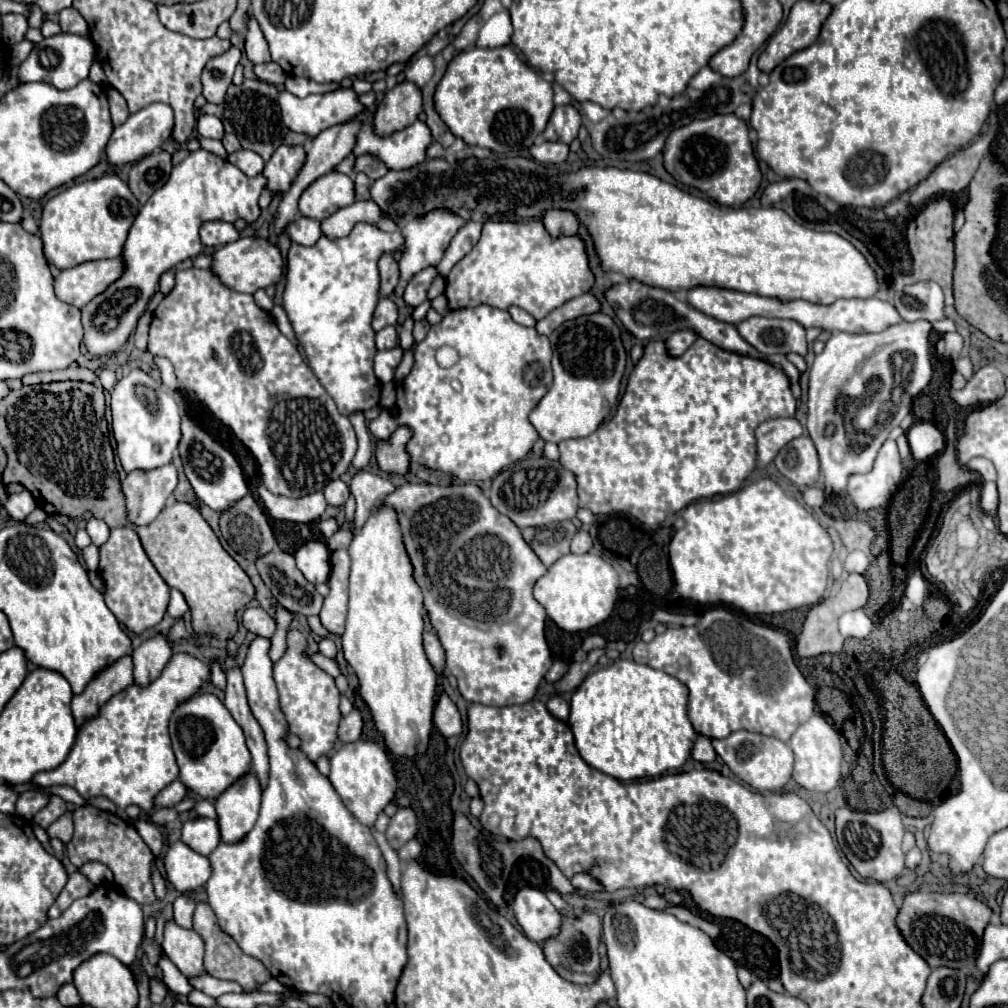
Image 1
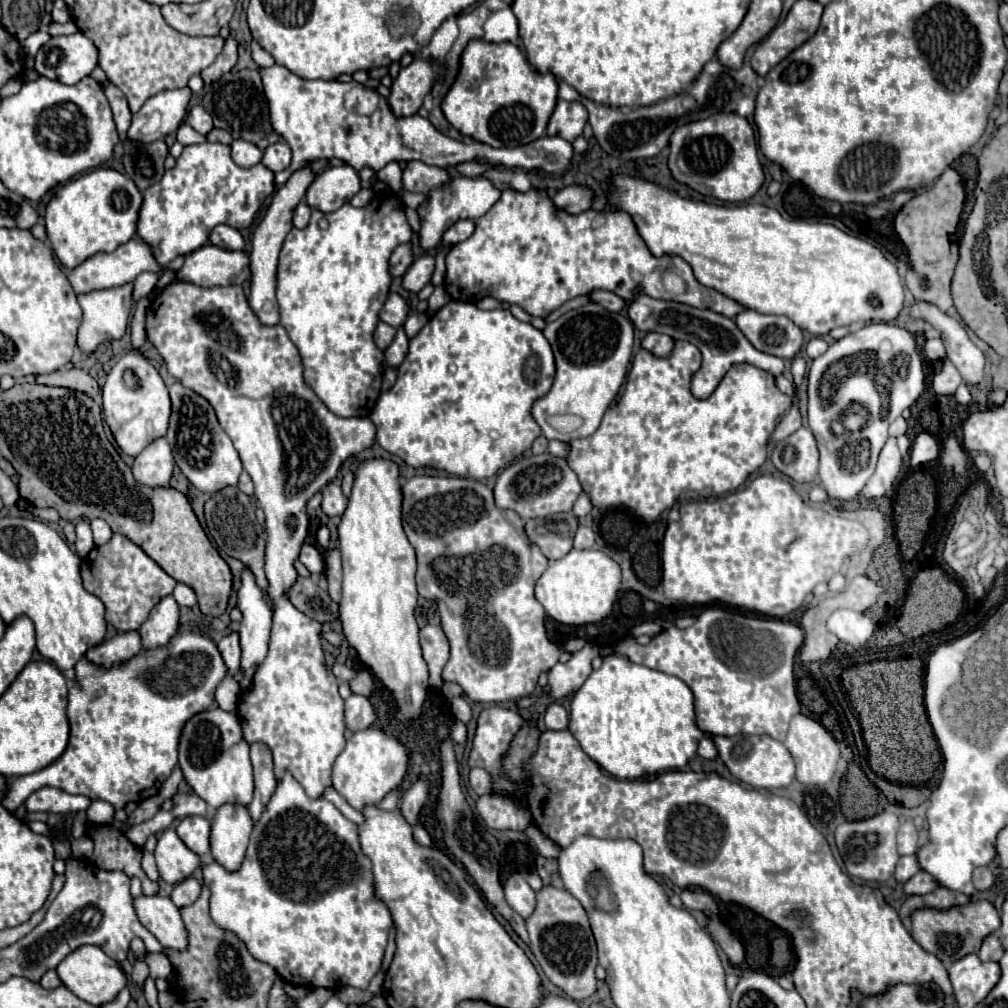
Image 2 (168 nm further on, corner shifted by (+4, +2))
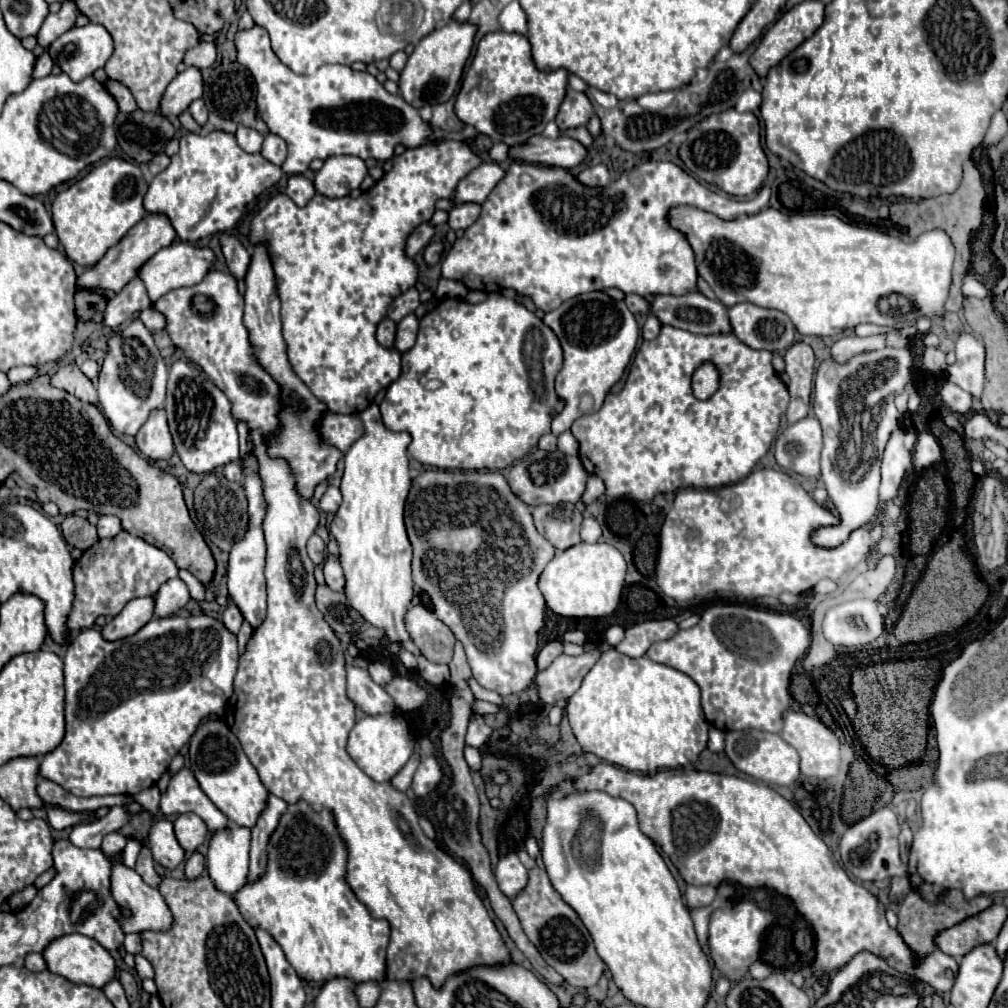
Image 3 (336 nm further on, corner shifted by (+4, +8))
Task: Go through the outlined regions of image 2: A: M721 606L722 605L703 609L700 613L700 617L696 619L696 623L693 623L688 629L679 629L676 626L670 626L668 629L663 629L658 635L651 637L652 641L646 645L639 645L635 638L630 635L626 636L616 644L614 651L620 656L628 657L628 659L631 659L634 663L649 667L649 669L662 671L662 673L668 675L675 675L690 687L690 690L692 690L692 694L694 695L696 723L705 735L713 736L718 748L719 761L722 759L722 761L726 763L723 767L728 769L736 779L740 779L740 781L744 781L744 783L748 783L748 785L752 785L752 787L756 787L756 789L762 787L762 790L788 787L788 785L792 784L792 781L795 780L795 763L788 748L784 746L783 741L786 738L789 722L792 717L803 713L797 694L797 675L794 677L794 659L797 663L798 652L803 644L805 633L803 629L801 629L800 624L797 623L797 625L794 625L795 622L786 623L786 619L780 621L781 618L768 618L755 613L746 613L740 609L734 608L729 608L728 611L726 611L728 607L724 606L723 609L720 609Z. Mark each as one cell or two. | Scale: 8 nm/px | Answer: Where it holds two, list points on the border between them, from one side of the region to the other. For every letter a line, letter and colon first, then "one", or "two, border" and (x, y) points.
A: two, border (713, 736), (730, 736), (738, 733), (757, 734), (771, 736), (782, 742)

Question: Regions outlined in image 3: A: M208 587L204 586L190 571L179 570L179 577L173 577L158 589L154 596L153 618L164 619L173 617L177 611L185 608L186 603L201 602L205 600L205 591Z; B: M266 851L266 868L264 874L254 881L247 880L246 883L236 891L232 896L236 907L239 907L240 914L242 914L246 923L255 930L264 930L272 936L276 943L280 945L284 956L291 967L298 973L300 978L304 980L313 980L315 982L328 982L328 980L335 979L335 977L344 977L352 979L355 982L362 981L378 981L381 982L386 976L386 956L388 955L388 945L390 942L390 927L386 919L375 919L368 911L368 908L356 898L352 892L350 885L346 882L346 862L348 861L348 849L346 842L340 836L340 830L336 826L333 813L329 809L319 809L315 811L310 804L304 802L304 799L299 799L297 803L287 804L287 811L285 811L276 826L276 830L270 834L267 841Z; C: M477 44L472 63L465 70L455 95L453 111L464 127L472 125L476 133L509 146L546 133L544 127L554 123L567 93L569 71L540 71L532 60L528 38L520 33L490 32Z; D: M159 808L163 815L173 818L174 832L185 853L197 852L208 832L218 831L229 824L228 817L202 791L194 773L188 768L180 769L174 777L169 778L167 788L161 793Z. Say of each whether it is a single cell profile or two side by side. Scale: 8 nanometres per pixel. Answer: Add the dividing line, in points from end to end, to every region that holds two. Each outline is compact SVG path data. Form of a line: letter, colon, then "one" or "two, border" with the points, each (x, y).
A: two, border (179, 577), (185, 584), (192, 602)
B: one
C: one
D: two, border (173, 818), (183, 812), (194, 812), (201, 818), (209, 831)

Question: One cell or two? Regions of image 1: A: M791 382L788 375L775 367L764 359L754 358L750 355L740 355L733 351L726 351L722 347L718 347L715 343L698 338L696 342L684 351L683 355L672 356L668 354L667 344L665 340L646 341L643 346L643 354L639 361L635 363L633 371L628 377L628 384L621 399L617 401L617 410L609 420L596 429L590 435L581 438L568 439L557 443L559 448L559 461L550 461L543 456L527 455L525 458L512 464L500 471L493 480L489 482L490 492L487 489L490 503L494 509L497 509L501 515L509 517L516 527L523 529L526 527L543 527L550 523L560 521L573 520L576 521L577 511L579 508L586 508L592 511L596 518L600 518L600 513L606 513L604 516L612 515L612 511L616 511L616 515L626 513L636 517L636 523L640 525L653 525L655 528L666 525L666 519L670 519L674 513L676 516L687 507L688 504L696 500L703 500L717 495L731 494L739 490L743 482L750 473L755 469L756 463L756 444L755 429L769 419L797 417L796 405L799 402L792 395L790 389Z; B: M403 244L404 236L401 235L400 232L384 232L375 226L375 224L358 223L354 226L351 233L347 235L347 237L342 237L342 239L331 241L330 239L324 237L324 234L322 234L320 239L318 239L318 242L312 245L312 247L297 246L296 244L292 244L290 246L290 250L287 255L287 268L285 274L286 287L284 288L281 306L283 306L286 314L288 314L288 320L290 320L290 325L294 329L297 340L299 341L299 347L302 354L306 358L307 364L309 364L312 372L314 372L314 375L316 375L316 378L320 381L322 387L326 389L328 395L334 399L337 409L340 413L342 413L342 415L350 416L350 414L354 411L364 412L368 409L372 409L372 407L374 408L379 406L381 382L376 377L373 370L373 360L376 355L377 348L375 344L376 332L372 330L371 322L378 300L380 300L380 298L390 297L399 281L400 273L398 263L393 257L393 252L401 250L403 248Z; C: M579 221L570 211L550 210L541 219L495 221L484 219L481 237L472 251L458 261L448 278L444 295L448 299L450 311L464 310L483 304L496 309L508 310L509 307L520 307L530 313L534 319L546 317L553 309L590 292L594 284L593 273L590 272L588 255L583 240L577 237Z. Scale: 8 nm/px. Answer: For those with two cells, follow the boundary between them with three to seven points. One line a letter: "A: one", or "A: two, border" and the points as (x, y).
A: two, border (559, 461), (575, 478), (579, 507)
B: two, border (392, 254), (383, 253), (376, 264), (379, 276), (378, 295), (380, 297)
C: two, border (541, 219), (544, 229), (552, 237), (575, 235)

